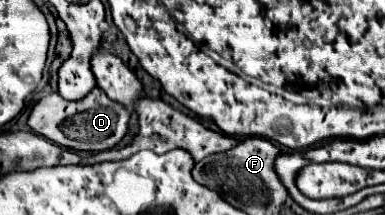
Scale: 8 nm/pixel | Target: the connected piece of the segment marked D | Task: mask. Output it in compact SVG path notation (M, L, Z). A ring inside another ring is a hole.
M95 86L85 98L71 102L59 96L59 92L51 92L43 96L31 110L29 126L33 132L49 138L55 144L61 144L73 152L101 152L113 148L129 128L131 110L123 104L105 96L105 92Z

